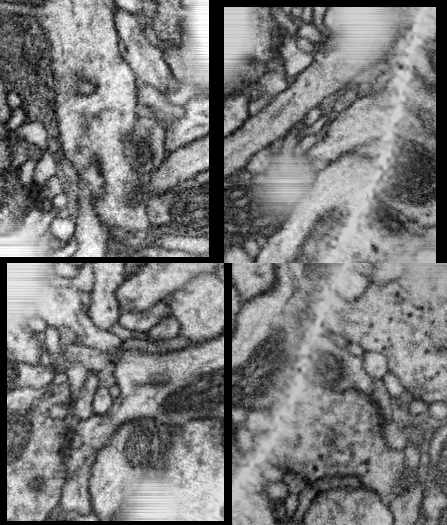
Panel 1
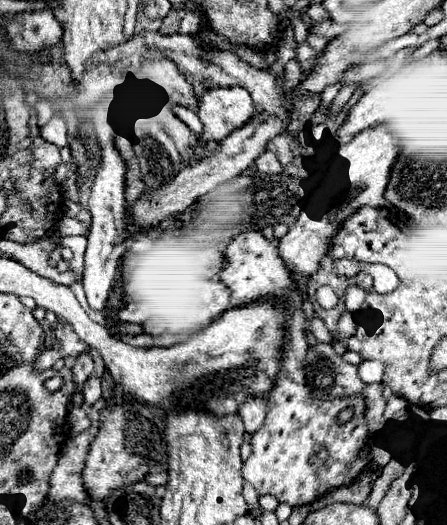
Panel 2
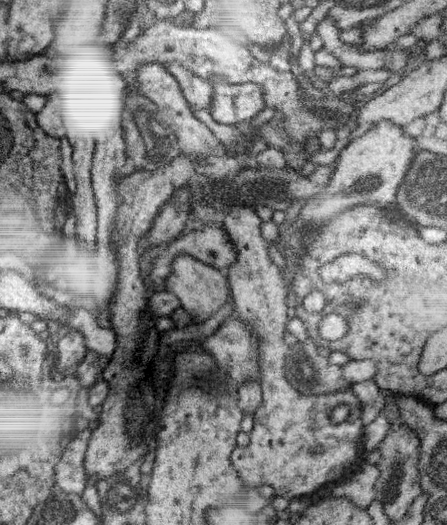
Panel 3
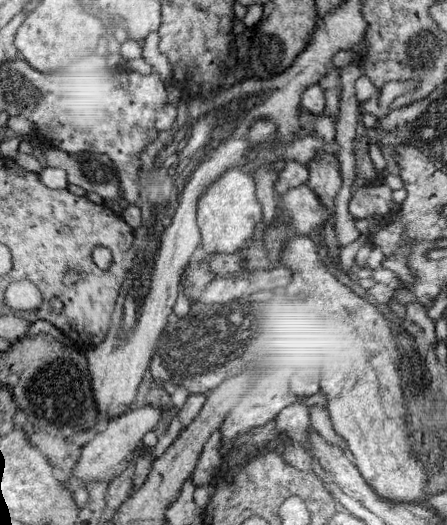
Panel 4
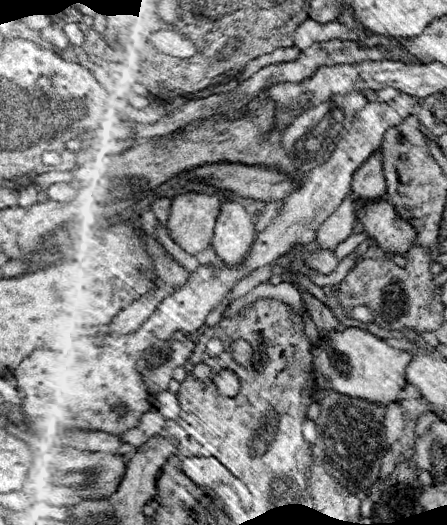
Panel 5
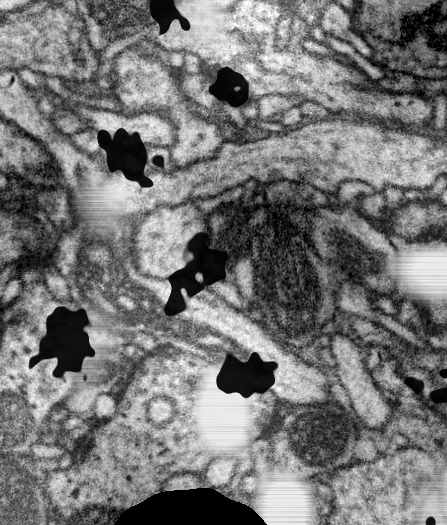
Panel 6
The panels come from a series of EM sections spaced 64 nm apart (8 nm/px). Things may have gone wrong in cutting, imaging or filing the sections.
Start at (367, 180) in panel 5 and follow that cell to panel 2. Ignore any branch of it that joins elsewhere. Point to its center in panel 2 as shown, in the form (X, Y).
(166, 76)

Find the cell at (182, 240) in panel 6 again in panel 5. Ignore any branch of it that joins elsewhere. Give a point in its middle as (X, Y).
(192, 215)

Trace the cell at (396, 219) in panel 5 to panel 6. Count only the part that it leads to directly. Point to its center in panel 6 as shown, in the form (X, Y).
(346, 239)

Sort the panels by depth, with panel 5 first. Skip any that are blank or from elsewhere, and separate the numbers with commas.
5, 3, 2, 1, 4, 6

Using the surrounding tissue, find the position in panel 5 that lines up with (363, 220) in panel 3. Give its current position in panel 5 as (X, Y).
(297, 365)

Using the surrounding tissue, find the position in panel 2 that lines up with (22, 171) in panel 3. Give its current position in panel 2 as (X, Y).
(19, 180)

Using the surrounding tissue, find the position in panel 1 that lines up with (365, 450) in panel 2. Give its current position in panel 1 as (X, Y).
(377, 442)

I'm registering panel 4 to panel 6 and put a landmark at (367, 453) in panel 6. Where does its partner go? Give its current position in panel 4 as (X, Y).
(59, 456)

